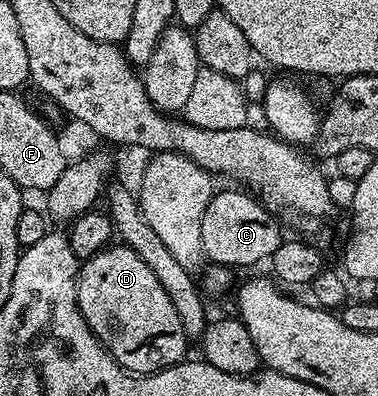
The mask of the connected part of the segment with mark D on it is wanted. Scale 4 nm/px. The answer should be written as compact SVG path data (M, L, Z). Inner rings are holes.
M110 246L84 261L77 273L77 305L101 345L127 372L162 372L186 359L183 322L171 306L167 290L159 286L159 278L151 274L135 250Z

